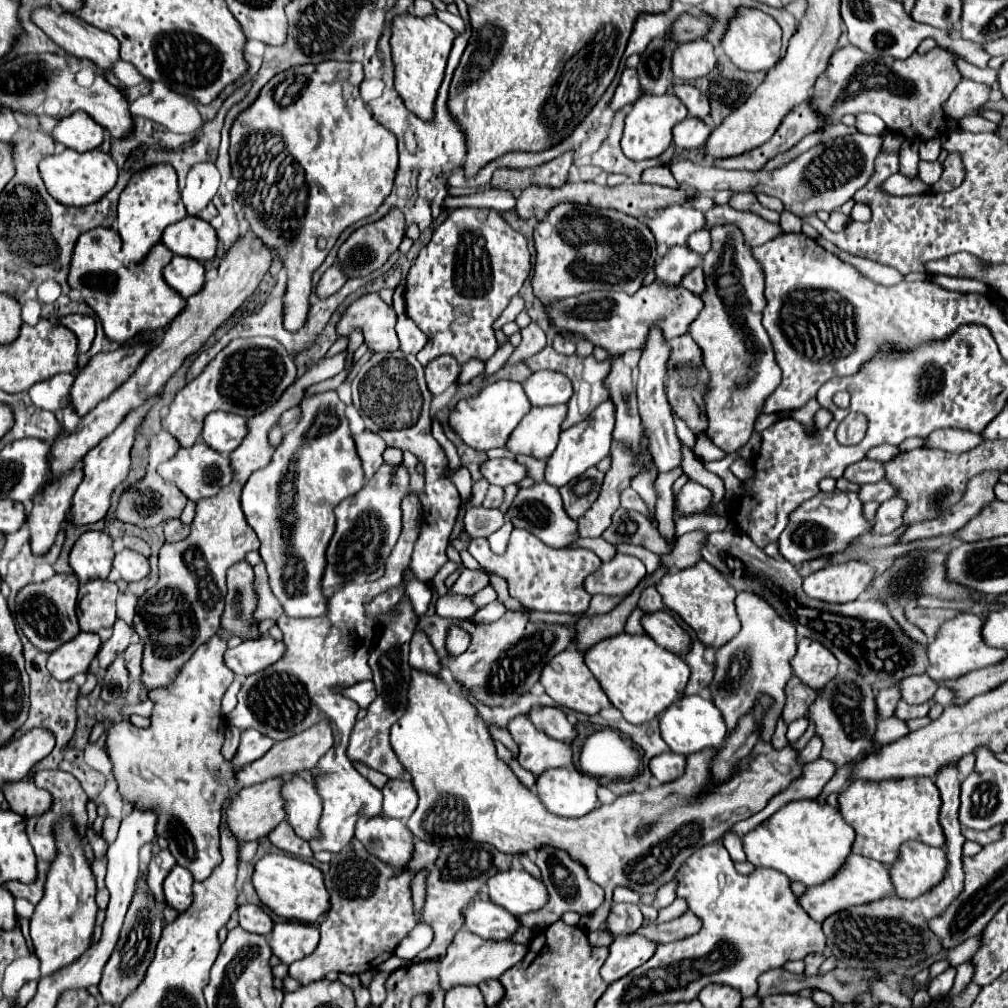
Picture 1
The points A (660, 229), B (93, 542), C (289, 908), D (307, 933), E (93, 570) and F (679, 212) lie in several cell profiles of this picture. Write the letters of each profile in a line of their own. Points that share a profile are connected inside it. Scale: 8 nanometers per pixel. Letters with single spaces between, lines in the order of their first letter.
A F
B E
C
D

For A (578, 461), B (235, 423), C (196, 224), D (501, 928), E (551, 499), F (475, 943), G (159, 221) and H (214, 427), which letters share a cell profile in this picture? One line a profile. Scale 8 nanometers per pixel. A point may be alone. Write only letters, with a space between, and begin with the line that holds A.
A
B H
C
D
E
F
G

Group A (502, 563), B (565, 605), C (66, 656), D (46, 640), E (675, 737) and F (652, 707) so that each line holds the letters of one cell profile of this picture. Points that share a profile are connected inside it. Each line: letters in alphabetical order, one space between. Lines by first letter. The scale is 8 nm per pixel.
A B
C
D
E
F

